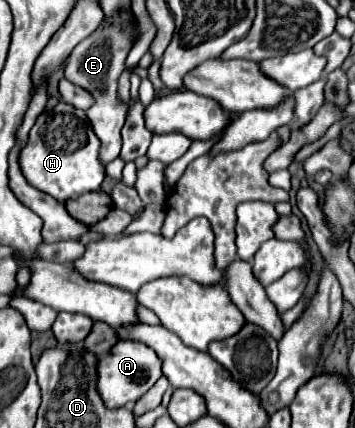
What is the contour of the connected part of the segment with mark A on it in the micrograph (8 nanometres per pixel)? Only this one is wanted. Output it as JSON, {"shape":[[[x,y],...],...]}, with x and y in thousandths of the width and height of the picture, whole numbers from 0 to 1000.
{"shape":[[[341,792],[296,834],[279,839],[279,918],[296,937],[296,946],[307,956],[318,951],[346,951],[363,937],[380,942],[386,932],[397,932],[437,895],[442,886],[459,876],[454,867],[454,839],[442,834],[442,825],[414,811],[397,797],[369,797],[369,792]]]}

